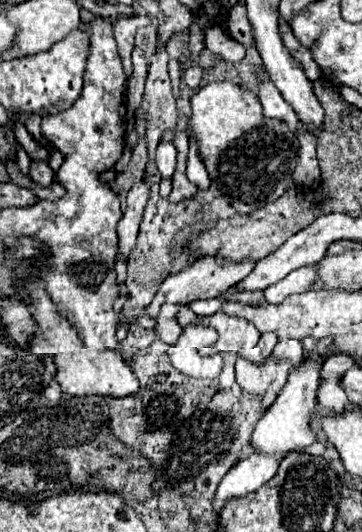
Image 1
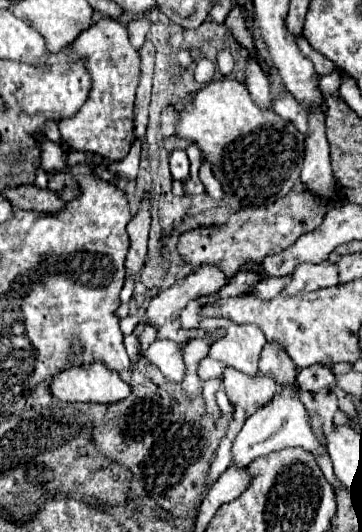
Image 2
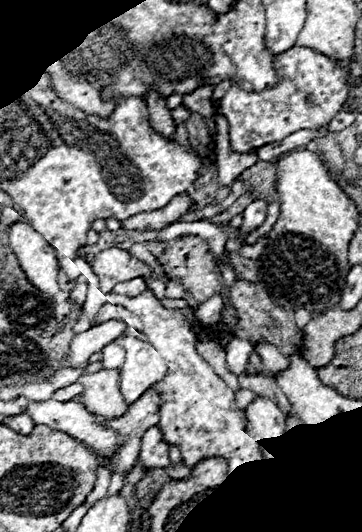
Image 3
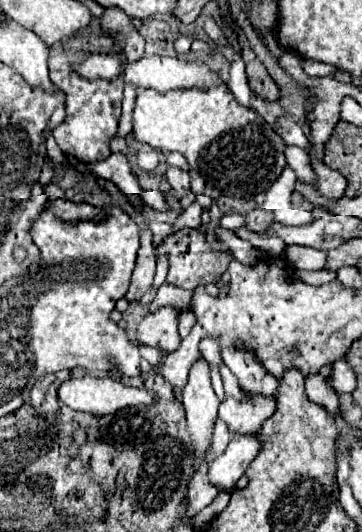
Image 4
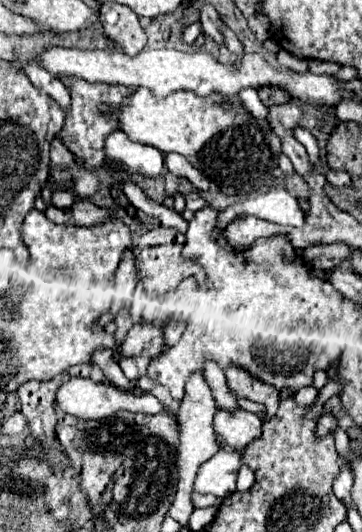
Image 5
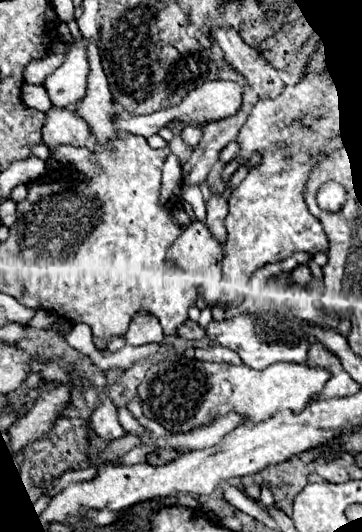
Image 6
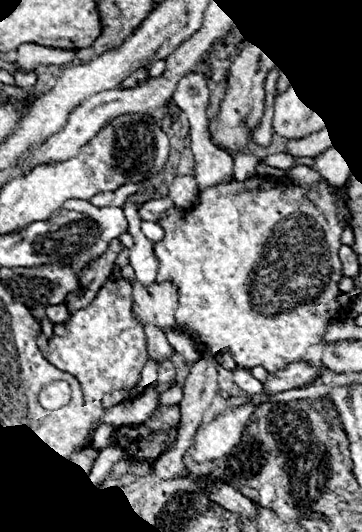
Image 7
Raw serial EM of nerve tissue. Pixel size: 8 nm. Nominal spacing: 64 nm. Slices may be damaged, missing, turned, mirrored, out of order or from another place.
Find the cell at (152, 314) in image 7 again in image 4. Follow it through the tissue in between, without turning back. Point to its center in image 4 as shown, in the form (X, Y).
(191, 263)

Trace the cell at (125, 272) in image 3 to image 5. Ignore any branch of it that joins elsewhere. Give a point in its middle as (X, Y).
(142, 341)

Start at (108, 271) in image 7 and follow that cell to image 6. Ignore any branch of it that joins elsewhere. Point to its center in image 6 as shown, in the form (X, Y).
(265, 281)

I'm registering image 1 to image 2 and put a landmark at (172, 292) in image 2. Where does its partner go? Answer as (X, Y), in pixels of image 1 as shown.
(161, 293)

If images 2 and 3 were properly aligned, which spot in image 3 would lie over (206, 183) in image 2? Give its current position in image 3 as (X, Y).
(258, 239)

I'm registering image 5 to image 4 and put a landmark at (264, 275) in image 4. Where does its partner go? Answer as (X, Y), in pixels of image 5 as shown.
(249, 273)

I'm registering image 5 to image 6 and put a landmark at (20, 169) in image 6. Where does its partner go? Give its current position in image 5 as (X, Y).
(289, 420)

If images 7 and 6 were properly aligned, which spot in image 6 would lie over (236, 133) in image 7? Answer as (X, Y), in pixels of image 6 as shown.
(77, 369)

